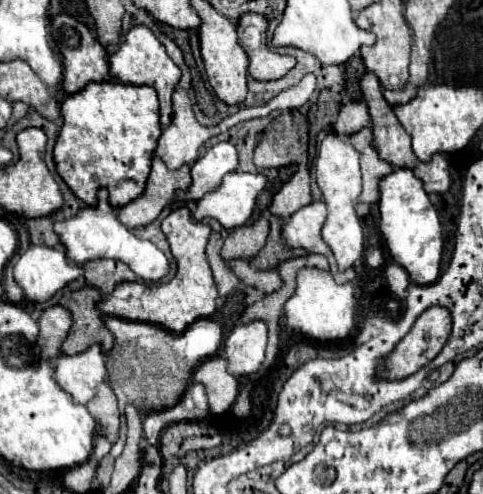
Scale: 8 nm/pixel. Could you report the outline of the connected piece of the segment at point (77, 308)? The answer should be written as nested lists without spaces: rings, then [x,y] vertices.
[[[83,288],[75,292],[67,292],[61,298],[61,306],[65,306],[73,316],[73,326],[63,342],[63,354],[81,354],[93,344],[99,344],[107,354],[113,348],[113,334],[107,330],[103,316],[97,304],[103,300],[97,288]]]

